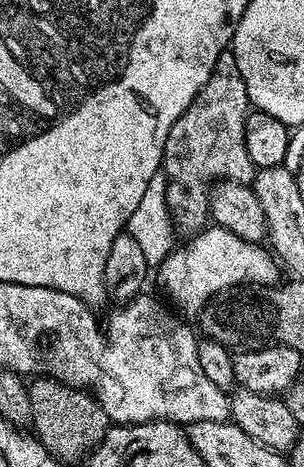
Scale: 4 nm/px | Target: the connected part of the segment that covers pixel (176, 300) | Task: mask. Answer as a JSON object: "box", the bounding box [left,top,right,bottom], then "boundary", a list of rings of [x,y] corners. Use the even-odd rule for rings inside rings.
{"box":[156,226,280,316],"boundary":[[[208,226],[188,241],[191,242],[174,248],[156,272],[160,285],[170,299],[168,302],[180,314],[185,313],[184,316],[197,314],[219,292],[222,294],[242,285],[273,285],[280,280],[280,266],[268,248],[243,240],[224,228]]]}

